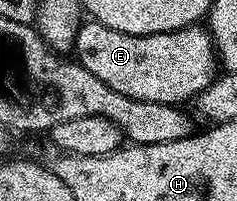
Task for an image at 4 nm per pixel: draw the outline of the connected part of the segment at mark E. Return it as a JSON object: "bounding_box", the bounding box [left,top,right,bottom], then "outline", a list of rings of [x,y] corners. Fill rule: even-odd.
{"bounding_box":[73,22,216,105],"outline":[[[97,22],[83,23],[76,34],[73,55],[77,63],[88,70],[104,86],[136,98],[140,102],[164,102],[185,105],[185,100],[193,101],[216,79],[216,53],[214,40],[202,26],[181,28],[164,34],[124,34]]]}

